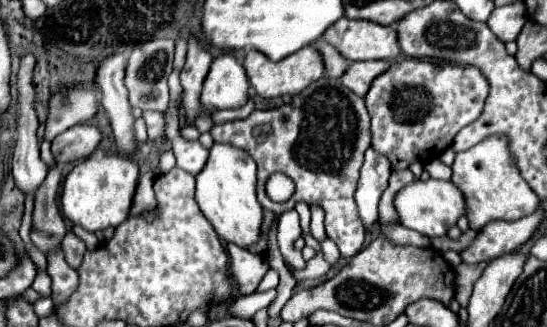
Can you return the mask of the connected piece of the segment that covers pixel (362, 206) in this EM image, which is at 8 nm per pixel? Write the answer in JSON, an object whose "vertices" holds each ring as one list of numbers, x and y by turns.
{"vertices":[[376,149,366,151,364,165,360,169,360,181,356,189,356,205,366,229,378,221,378,201,388,185,392,165]]}

